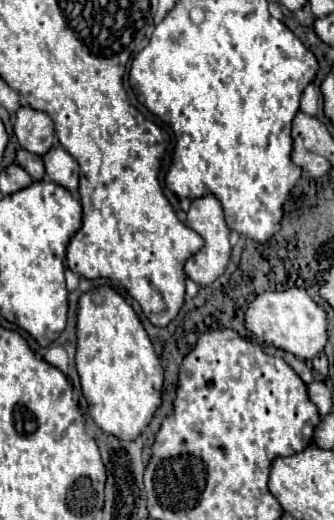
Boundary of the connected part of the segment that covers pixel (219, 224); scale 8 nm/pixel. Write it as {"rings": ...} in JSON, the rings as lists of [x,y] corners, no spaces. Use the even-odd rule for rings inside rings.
{"rings":[[[213,193],[197,197],[197,199],[191,199],[191,207],[187,211],[185,225],[189,229],[197,231],[203,237],[203,247],[199,249],[199,253],[195,253],[193,257],[189,257],[185,261],[185,275],[191,277],[197,285],[211,285],[225,271],[225,265],[227,265],[229,255],[231,255],[229,227],[227,227],[225,219],[223,219],[223,209],[221,209],[219,199]]]}

